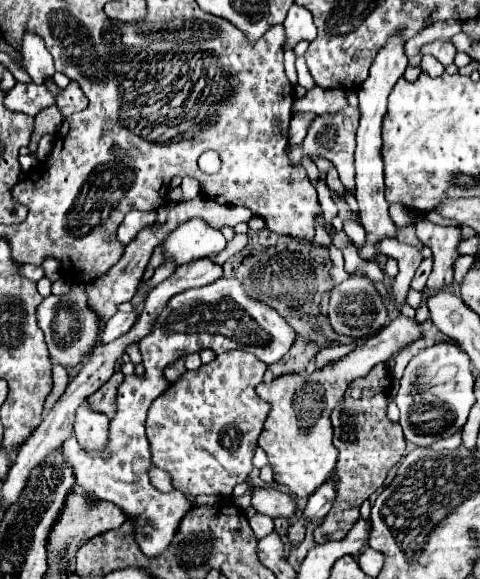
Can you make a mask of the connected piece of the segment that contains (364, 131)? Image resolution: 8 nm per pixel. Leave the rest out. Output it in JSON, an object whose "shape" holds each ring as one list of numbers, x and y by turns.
{"shape":[[391,37,385,47,377,53,369,77,365,79,365,83,359,87,359,111,361,111,361,119,359,119,359,129,357,129,357,149,355,149,355,197,359,203,359,217,361,217,361,225,367,231,367,241,365,247,359,249,359,255,365,261,371,261,377,251,375,251,375,243,383,237,395,237,395,223,391,221,389,213,387,213,387,199,383,195,383,139,381,139,381,125,383,125,383,115,387,111,387,97,391,93,391,89,395,87,395,83,403,77,407,69,407,57,403,53,403,39,401,37]]}

